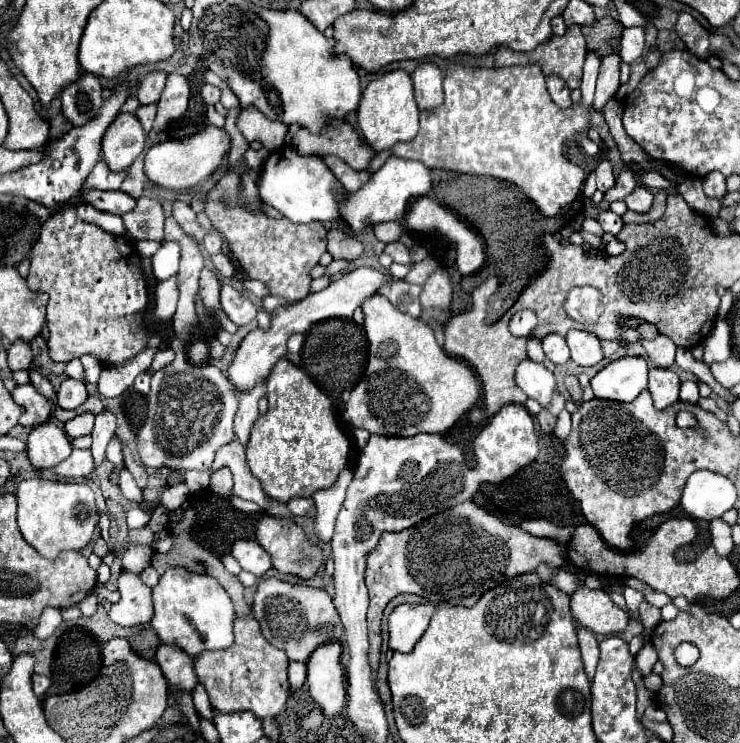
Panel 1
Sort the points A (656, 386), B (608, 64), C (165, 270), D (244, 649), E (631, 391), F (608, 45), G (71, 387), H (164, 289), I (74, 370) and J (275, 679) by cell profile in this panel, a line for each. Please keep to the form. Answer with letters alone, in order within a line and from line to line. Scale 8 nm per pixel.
A
B
C
D J
E
F
G
H
I

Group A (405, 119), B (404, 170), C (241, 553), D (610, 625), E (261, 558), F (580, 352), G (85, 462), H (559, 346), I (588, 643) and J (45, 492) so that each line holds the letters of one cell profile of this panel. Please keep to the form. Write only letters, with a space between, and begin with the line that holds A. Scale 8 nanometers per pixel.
A
B
C E
D
F
G
H
I
J

